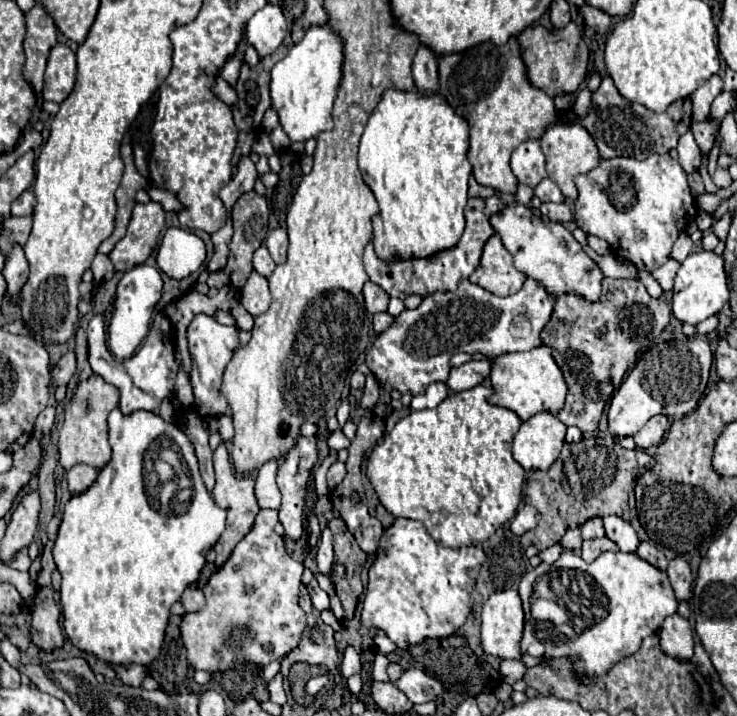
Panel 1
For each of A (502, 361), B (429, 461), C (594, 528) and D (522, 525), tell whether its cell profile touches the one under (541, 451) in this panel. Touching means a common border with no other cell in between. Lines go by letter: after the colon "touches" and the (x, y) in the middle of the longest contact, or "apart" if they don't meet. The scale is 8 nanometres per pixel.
A: touches (539, 413)
B: touches (512, 454)
C: apart
D: apart

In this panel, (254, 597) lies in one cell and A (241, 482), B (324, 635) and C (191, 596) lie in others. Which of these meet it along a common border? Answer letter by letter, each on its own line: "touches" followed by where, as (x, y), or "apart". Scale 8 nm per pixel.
A: touches (252, 525)
B: touches (305, 621)
C: touches (204, 604)

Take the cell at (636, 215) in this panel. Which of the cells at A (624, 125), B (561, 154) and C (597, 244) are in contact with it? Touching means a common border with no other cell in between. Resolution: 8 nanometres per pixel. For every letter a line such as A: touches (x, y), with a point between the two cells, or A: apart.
A: touches (635, 157)
B: touches (580, 174)
C: touches (602, 239)

